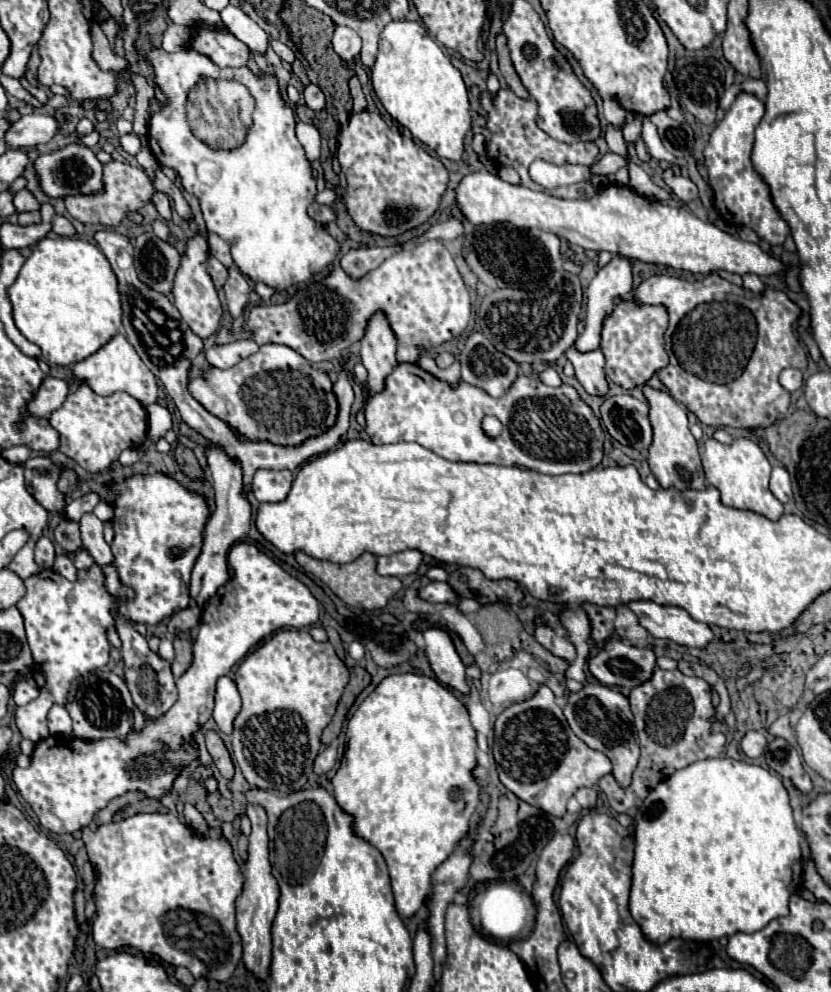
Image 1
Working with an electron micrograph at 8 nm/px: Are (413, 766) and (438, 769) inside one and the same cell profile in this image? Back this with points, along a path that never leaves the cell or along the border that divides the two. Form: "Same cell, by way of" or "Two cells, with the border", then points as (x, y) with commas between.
Same cell, by way of (427, 778)

